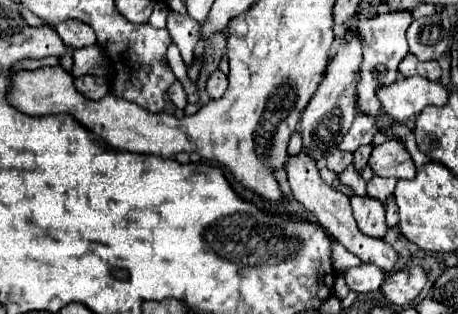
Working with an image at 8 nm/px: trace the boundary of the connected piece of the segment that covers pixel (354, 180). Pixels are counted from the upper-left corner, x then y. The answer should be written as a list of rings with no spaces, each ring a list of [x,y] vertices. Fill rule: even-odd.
[[[350,164],[350,168],[346,170],[346,172],[342,172],[340,176],[340,184],[348,184],[356,194],[366,194],[366,180],[356,172],[356,168],[354,168],[354,164]]]

